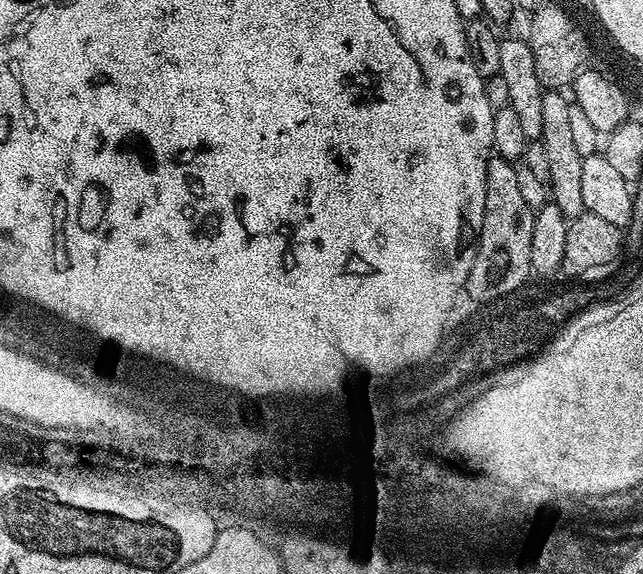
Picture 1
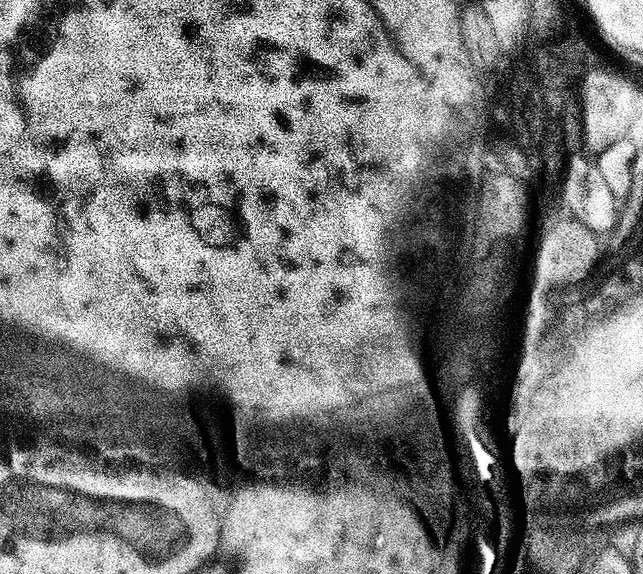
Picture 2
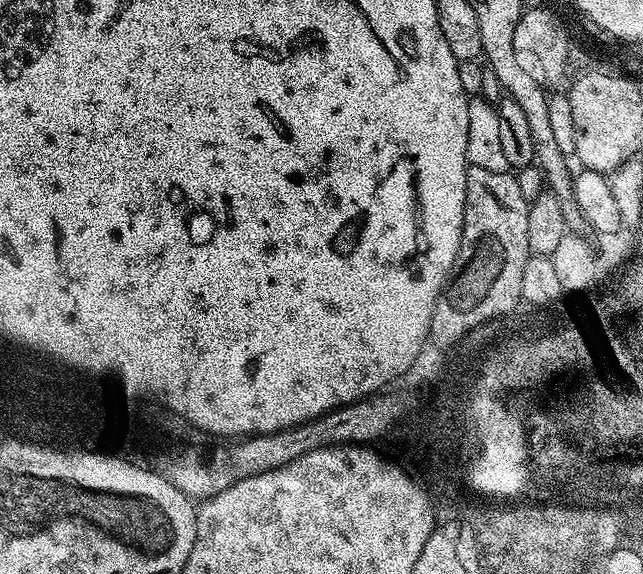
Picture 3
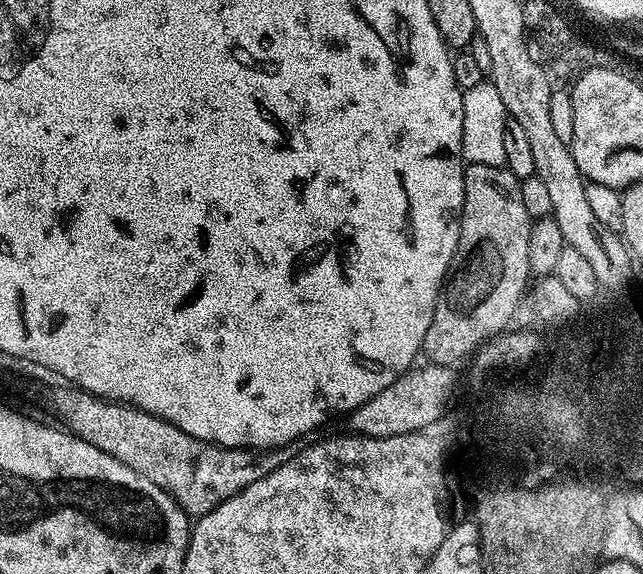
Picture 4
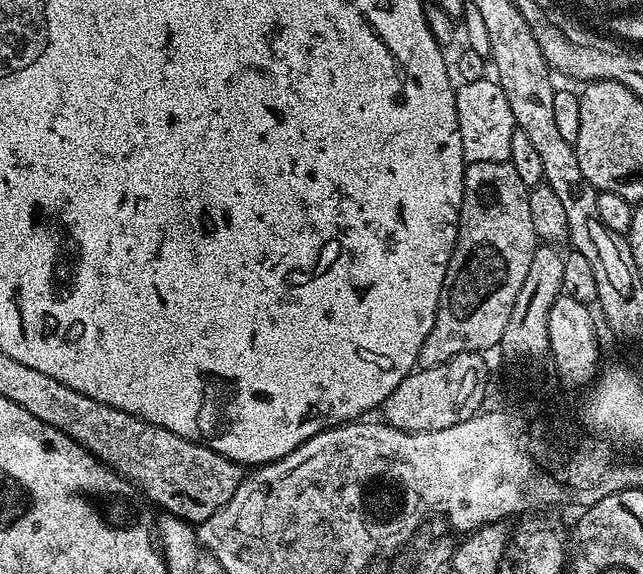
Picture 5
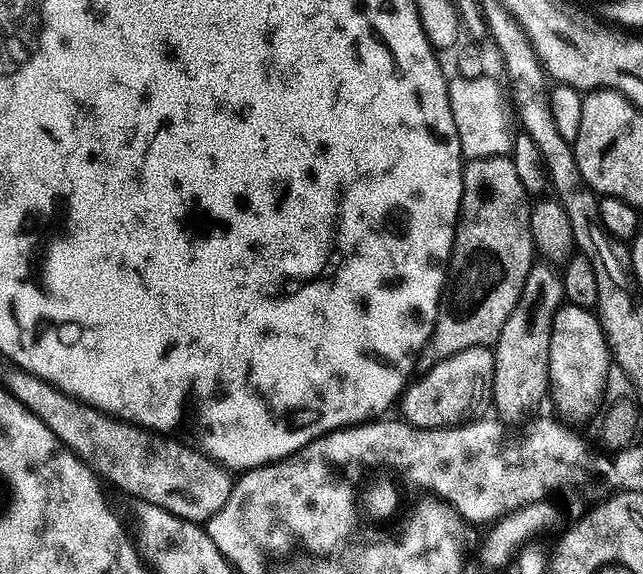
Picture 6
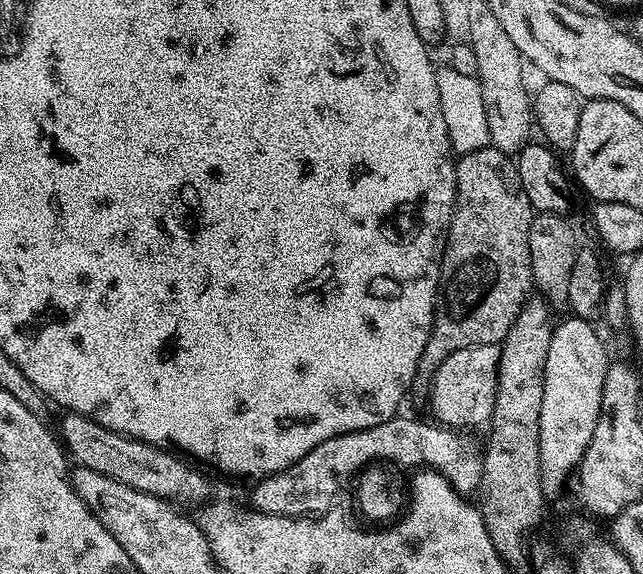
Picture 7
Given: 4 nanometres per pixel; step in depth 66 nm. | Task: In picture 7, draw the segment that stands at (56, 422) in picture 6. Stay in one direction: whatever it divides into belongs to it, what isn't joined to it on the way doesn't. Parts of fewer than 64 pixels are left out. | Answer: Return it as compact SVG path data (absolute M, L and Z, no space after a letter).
M69 412L64 416L60 426L60 438L67 453L77 465L98 470L116 481L126 482L131 488L170 502L200 504L209 499L210 484L207 478L200 471L190 468L186 464L188 462L175 453L112 431L94 422L89 416Z

